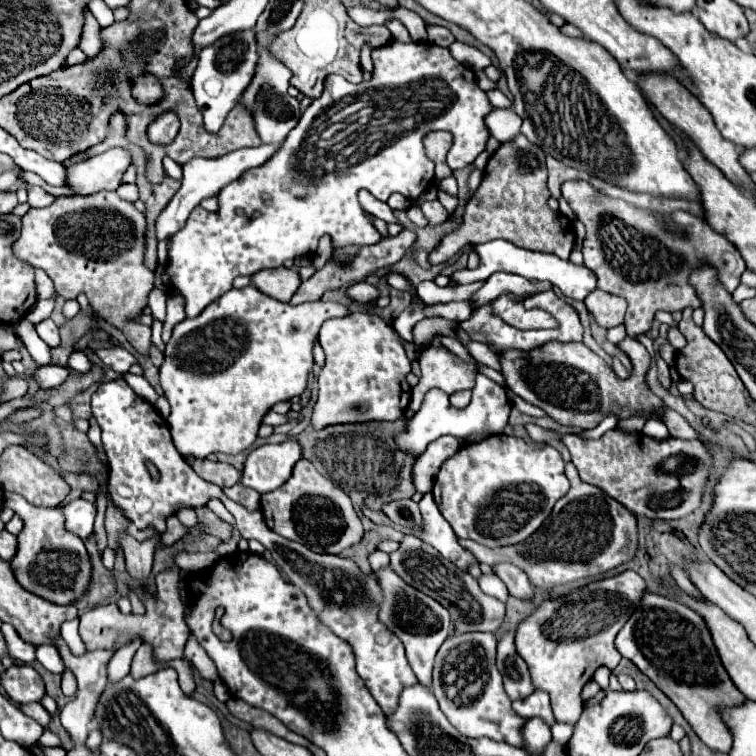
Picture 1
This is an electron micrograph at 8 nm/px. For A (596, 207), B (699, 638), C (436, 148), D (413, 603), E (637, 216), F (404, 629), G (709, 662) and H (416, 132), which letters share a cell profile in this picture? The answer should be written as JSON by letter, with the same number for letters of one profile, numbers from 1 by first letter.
{"A":1,"B":2,"C":3,"D":4,"E":1,"F":4,"G":2,"H":5}

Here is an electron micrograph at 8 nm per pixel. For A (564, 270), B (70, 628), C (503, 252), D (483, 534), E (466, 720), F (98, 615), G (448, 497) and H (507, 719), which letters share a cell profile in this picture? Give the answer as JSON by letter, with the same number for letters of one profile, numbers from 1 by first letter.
{"A":1,"B":2,"C":1,"D":3,"E":4,"F":5,"G":3,"H":4}

